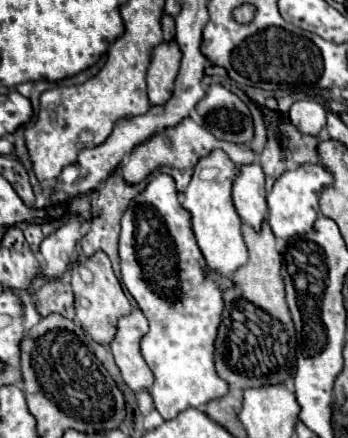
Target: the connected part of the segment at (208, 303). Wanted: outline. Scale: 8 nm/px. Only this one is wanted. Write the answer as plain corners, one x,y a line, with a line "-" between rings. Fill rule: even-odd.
166,173
154,175
152,181
146,185
146,189
130,201
122,217
122,233
120,233
122,283
136,299
138,307
144,311
150,323
150,331
142,337
140,349
144,361
154,373
154,385
150,389
154,407
166,421
174,419
184,409
206,405
208,401
218,399
228,391
226,381
222,381
214,371
214,339
216,339
216,329
220,325
220,313
224,309
222,287
218,287
214,279
222,279
222,277
210,273
210,281
206,281
206,263
190,229
190,215
186,209
182,209
176,195
178,191
170,175

